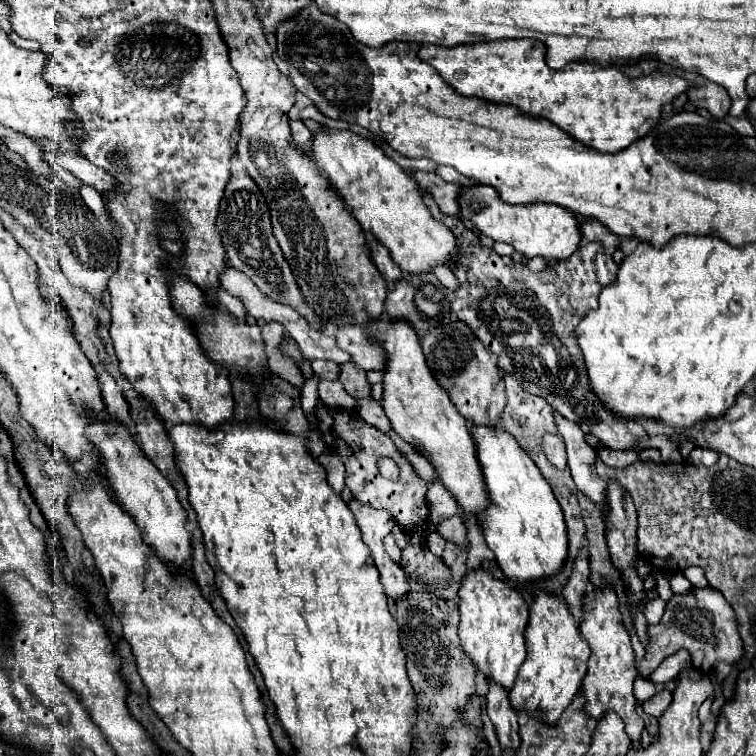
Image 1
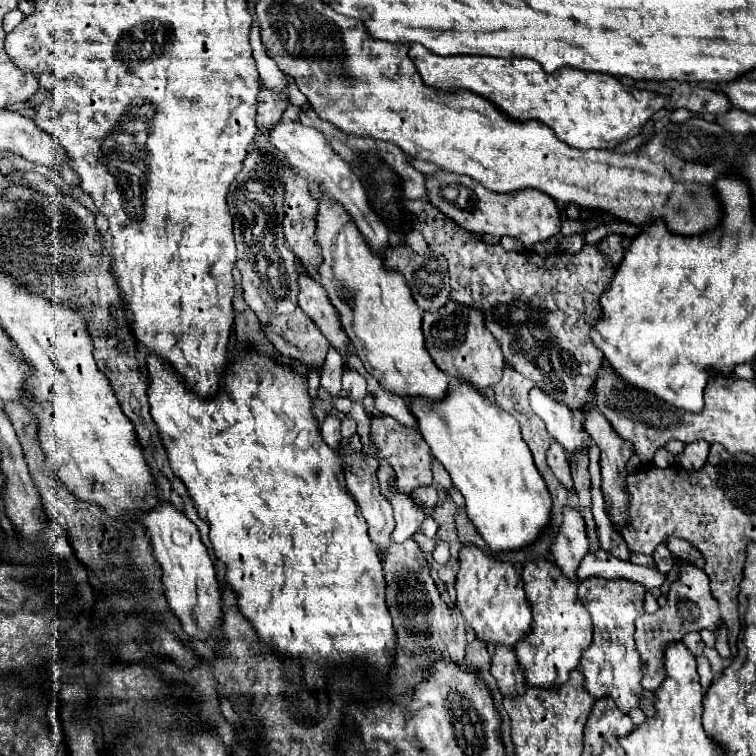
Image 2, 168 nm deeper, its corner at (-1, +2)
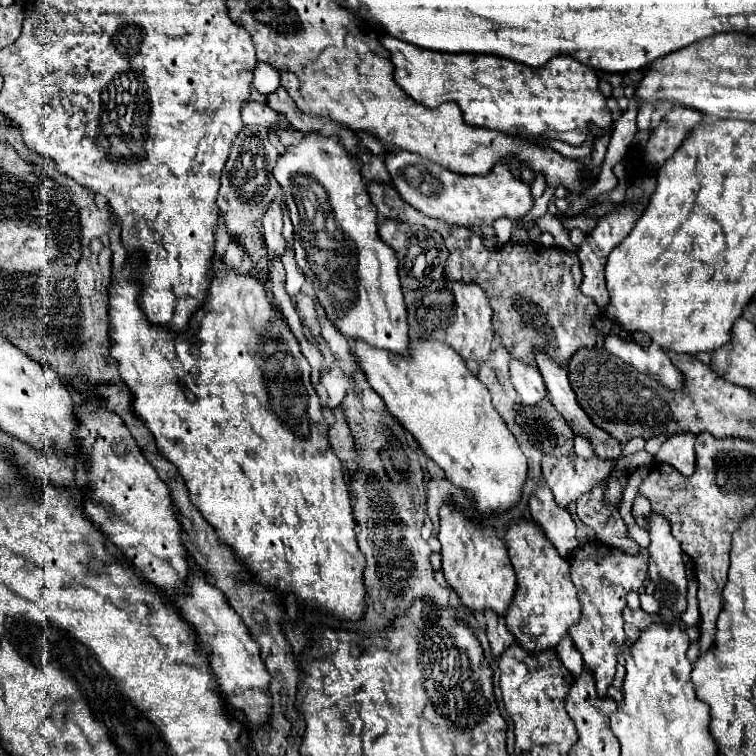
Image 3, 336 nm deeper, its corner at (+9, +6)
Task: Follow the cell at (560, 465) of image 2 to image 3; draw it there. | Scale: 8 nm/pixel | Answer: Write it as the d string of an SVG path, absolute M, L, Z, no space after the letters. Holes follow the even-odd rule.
M546 455L542 459L542 477L552 489L556 503L560 507L568 507L598 481L604 481L614 467L616 461L598 459L596 455L588 461L582 459L582 463L572 463L570 457Z

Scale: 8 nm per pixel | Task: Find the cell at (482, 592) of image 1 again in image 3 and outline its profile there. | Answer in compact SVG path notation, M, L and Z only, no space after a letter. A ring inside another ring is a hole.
M444 503L440 509L438 541L442 543L440 555L444 577L458 593L460 603L472 613L492 609L498 617L504 617L516 593L516 573L508 559L506 545L498 539L496 531L476 527L452 503Z

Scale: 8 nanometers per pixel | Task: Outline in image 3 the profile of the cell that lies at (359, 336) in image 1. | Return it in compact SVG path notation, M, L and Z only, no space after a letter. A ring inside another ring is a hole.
M276 197L272 201L272 205L268 207L266 215L262 217L264 223L264 239L268 249L272 249L276 253L278 259L282 259L282 255L286 253L286 249L290 247L282 235L282 211L280 211L280 197Z

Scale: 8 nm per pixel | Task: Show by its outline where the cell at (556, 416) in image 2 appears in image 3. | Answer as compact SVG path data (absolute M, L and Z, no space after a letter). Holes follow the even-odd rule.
M512 359L510 381L516 387L520 401L524 405L538 405L540 401L544 401L548 397L548 391L544 389L544 381L540 377L540 371L532 365Z

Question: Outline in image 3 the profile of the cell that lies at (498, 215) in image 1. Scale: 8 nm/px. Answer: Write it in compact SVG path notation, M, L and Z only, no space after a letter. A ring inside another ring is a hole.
M390 151L386 155L386 167L392 177L392 185L398 189L400 197L418 209L420 213L440 219L448 225L460 227L482 227L492 225L500 217L508 217L514 223L512 241L528 243L528 233L520 221L534 207L530 185L516 179L510 169L498 163L490 175L460 175L452 173L428 159L410 151Z

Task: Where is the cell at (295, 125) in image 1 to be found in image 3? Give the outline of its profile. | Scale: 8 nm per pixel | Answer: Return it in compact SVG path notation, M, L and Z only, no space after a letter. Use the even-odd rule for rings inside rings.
M252 99L246 101L246 105L242 107L242 121L250 127L250 125L264 125L270 131L278 129L278 113L270 107L270 105L262 105L262 103L254 103Z

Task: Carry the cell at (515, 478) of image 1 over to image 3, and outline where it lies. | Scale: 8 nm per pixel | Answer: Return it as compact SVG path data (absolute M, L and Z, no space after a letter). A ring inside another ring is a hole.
M354 341L352 351L358 365L364 369L368 385L384 399L386 409L400 419L406 431L414 435L420 449L444 469L446 479L458 489L470 493L478 515L486 515L488 511L498 515L520 501L522 487L528 477L526 457L506 421L494 409L488 389L468 371L466 363L454 349L442 345L440 341L410 341L410 357L402 357L390 351L374 349L364 341Z

